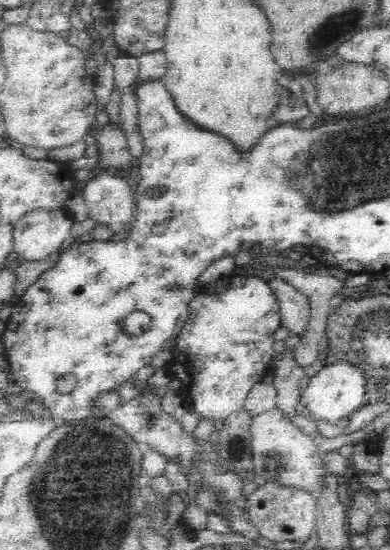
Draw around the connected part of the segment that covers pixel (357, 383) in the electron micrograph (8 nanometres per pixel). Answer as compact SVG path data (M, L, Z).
M349 360L329 362L317 372L315 377L311 377L308 386L302 391L300 401L309 409L310 415L337 424L337 421L349 418L349 415L367 402L365 401L366 386L367 374L361 366Z

